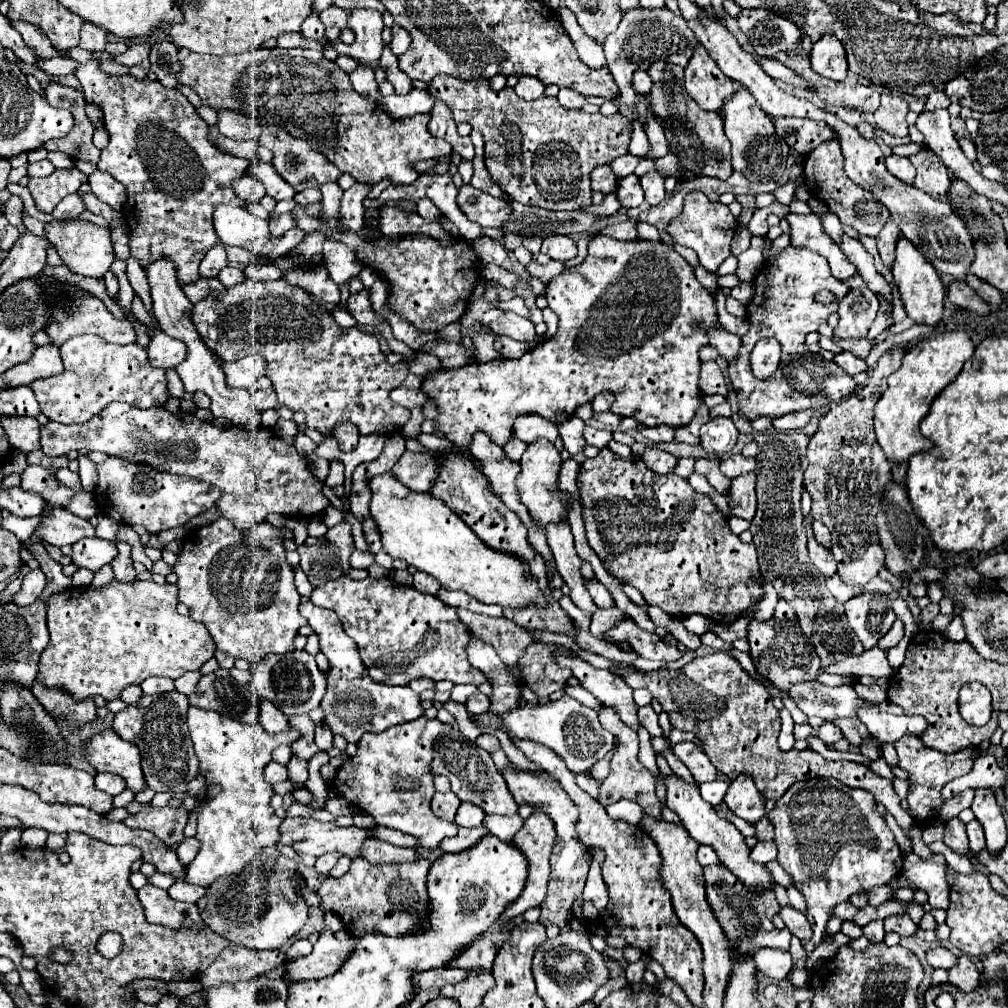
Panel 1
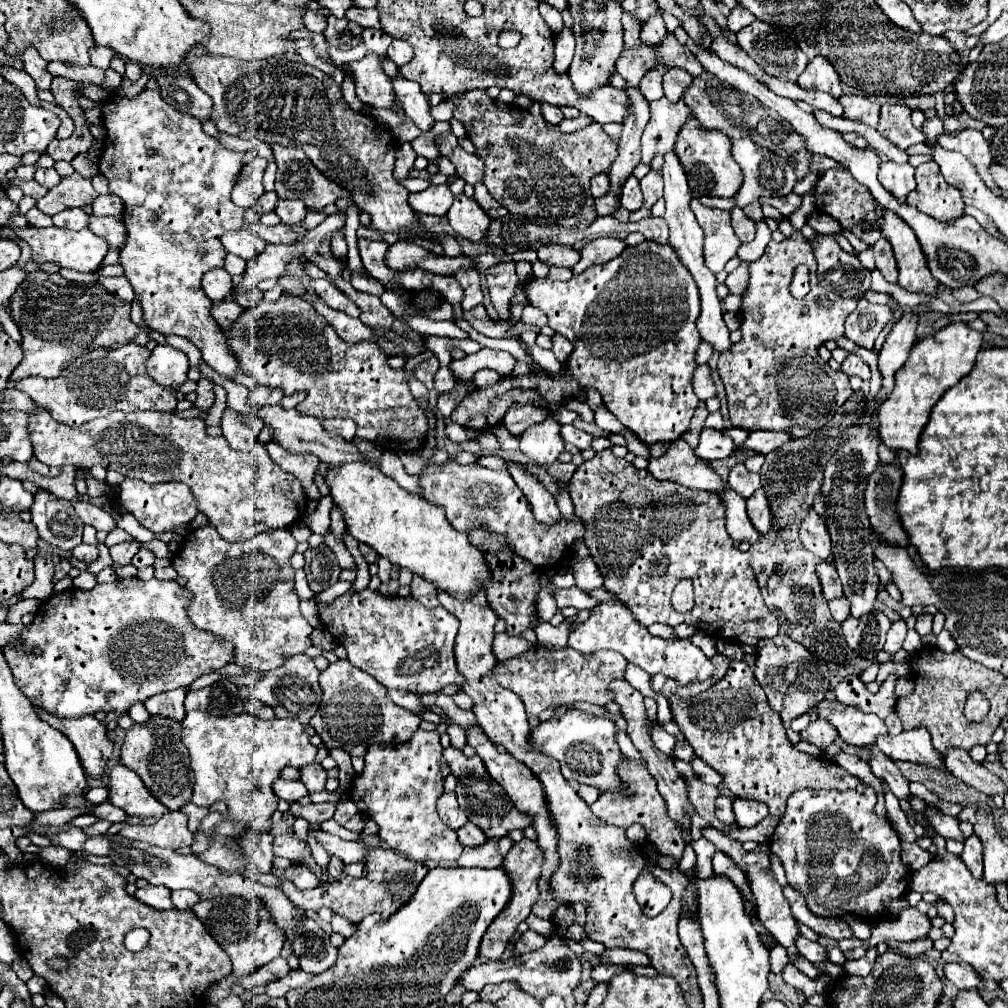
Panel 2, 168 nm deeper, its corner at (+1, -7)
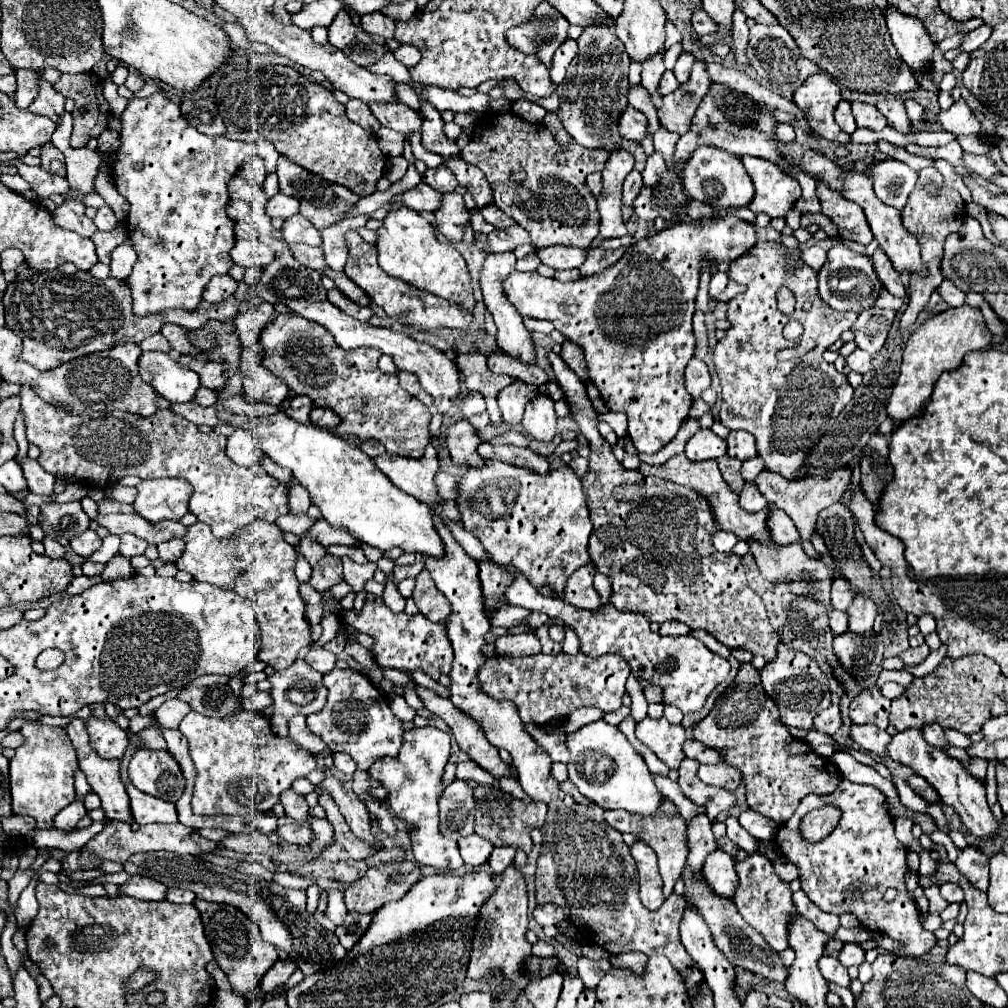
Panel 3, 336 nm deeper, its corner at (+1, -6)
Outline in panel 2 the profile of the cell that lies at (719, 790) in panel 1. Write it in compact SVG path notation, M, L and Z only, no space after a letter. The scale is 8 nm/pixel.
M720 796L716 800L716 818L724 824L732 824L734 822L734 812L732 812L732 802L726 796Z

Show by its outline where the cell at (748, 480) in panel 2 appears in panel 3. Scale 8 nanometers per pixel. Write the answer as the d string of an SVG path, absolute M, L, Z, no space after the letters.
M746 481L742 485L738 497L740 497L740 507L744 511L762 511L766 507L766 499L762 499L762 493L758 491L758 487L754 487L752 481Z

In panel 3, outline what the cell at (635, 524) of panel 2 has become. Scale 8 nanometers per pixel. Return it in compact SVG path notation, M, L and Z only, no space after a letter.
M550 353L548 361L552 363L556 381L562 385L564 395L572 403L572 417L578 421L580 431L588 439L590 465L582 477L582 487L588 497L586 503L590 511L590 521L594 523L588 553L596 569L612 579L612 595L608 601L620 611L642 613L648 621L664 623L676 619L686 623L690 629L706 629L710 635L714 635L720 643L724 643L730 649L748 649L750 653L762 655L768 661L772 661L780 637L770 627L768 613L760 595L756 595L746 581L742 557L734 553L720 553L714 549L712 537L720 531L720 527L706 499L702 499L702 495L688 487L670 483L660 477L644 477L640 471L624 469L616 461L612 445L596 429L598 415L592 409L590 399L586 397L584 383L576 377L576 373L572 373L566 367L566 363L556 353Z

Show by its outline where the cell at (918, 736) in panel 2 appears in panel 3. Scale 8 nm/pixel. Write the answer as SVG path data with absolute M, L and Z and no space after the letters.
M906 729L902 733L896 733L892 737L892 741L888 743L888 755L910 767L914 773L918 773L920 777L924 777L940 795L944 805L954 807L954 811L960 815L962 823L978 837L984 835L994 835L998 829L998 821L992 815L988 803L986 803L986 791L984 791L984 783L980 783L978 779L970 777L970 773L962 767L962 763L958 759L952 759L950 755L946 755L942 749L932 747L926 743L924 735L920 729Z

